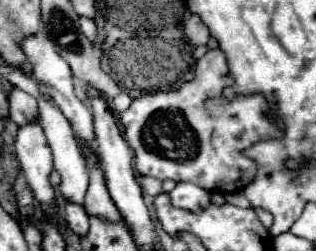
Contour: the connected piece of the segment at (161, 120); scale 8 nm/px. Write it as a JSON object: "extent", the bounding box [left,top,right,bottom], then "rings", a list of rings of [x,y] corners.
{"extent":[120,50,280,192],"rings":[[[208,50],[194,66],[194,78],[180,84],[176,90],[142,94],[132,100],[130,108],[120,114],[120,124],[124,128],[124,138],[132,146],[136,154],[136,168],[144,176],[154,176],[158,180],[174,180],[174,182],[192,182],[208,192],[240,192],[250,184],[256,176],[254,160],[246,158],[242,150],[256,144],[258,140],[280,136],[280,124],[272,124],[266,116],[272,112],[272,104],[266,102],[260,94],[252,96],[236,96],[228,102],[222,96],[222,90],[232,84],[228,74],[228,64],[222,50]]]}

